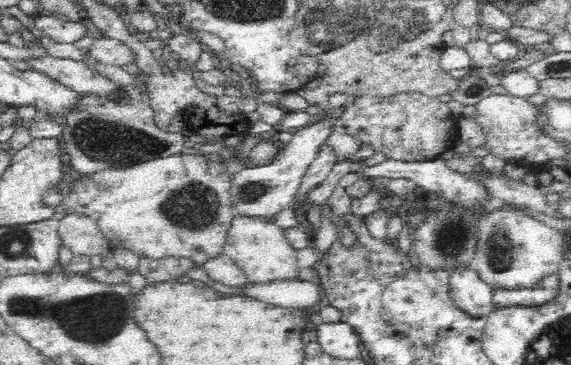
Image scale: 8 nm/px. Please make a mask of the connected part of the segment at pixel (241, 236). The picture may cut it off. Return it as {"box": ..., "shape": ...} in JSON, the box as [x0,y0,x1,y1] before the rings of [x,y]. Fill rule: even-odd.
{"box":[224,215,301,286],"shape":[[[234,215],[229,237],[225,243],[224,254],[237,264],[245,274],[246,281],[254,286],[276,281],[298,279],[301,266],[298,251],[293,249],[285,237],[284,229],[272,219],[250,218]]]}

